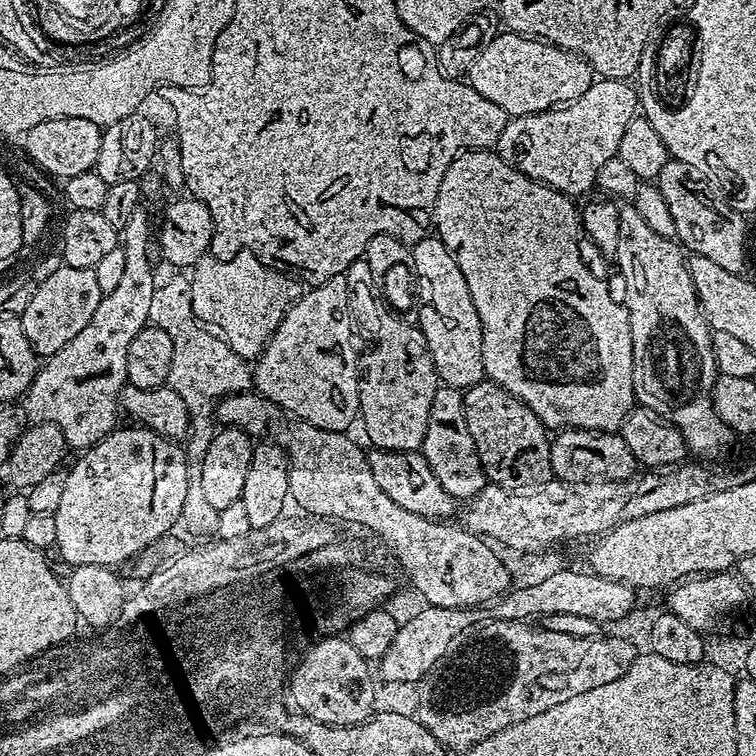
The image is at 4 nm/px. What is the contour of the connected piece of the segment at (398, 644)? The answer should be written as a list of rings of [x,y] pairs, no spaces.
[[[428,607],[418,618],[399,625],[390,650],[378,661],[378,676],[392,684],[412,684],[424,680],[432,667],[452,648],[452,643],[467,630],[471,624],[483,625],[489,619],[489,609],[478,608],[433,608]]]

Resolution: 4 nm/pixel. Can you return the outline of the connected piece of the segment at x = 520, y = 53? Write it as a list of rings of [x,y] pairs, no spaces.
[[[504,30],[490,42],[490,46],[486,46],[486,50],[482,50],[482,54],[478,54],[478,62],[470,66],[466,80],[478,94],[482,94],[482,98],[490,98],[490,102],[502,106],[509,117],[514,117],[548,112],[574,103],[590,90],[594,73],[592,65],[574,52]]]

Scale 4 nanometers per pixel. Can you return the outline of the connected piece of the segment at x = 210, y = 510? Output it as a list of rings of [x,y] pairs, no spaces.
[[[177,274],[170,280],[169,283],[167,283],[166,286],[160,286],[156,288],[154,290],[154,298],[150,298],[150,318],[148,319],[148,323],[153,328],[161,328],[162,330],[166,330],[166,334],[170,334],[170,342],[174,342],[174,359],[170,361],[170,374],[168,375],[167,387],[172,388],[174,390],[174,394],[178,394],[178,398],[182,398],[182,402],[186,402],[186,406],[188,407],[188,414],[189,417],[191,417],[190,435],[187,437],[186,447],[184,448],[184,456],[188,459],[188,485],[186,486],[186,502],[182,502],[182,514],[180,515],[179,523],[182,525],[182,528],[184,524],[185,530],[188,531],[192,536],[210,536],[208,538],[212,538],[216,536],[216,531],[218,530],[218,514],[220,513],[220,509],[214,507],[211,502],[206,502],[206,497],[204,495],[204,491],[202,490],[202,458],[206,458],[206,450],[210,450],[210,442],[218,431],[217,425],[213,420],[214,409],[216,405],[224,399],[225,396],[239,396],[249,391],[249,389],[253,387],[254,368],[247,359],[244,359],[236,354],[234,350],[232,350],[227,344],[227,342],[225,342],[223,338],[217,335],[217,333],[213,331],[211,327],[207,327],[197,321],[194,314],[194,306],[191,305],[191,284],[191,279],[189,279],[187,275]]]

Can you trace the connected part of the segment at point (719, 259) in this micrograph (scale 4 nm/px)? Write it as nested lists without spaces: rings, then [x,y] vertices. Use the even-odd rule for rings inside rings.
[[[670,158],[666,166],[662,166],[658,187],[662,190],[662,198],[666,198],[666,206],[670,206],[676,240],[692,256],[707,258],[709,262],[722,266],[722,270],[730,270],[730,274],[745,271],[744,267],[748,264],[748,224],[744,221],[747,220],[745,213],[734,211],[709,181],[681,160]]]

